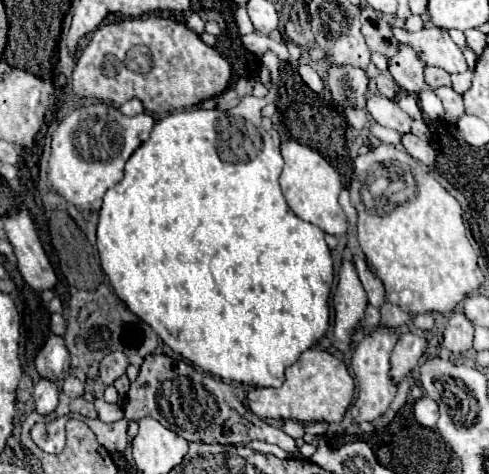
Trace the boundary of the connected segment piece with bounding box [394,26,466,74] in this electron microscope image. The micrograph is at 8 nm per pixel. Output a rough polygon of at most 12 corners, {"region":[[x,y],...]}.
{"region":[[442,28],[406,32],[398,42],[414,48],[426,66],[466,72],[462,50]]}

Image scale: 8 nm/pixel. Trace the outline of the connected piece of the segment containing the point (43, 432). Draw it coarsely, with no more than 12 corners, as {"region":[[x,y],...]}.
{"region":[[70,416],[36,424],[32,440],[48,454],[60,454],[64,424]]}

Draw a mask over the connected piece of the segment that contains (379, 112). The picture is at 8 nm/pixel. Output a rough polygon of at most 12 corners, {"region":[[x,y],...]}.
{"region":[[382,94],[368,98],[380,126],[408,132],[412,118]]}

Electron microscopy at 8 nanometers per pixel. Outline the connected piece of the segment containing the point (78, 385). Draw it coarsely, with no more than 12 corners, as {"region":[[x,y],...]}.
{"region":[[76,376],[62,382],[64,394],[70,398],[82,396],[84,382]]}

